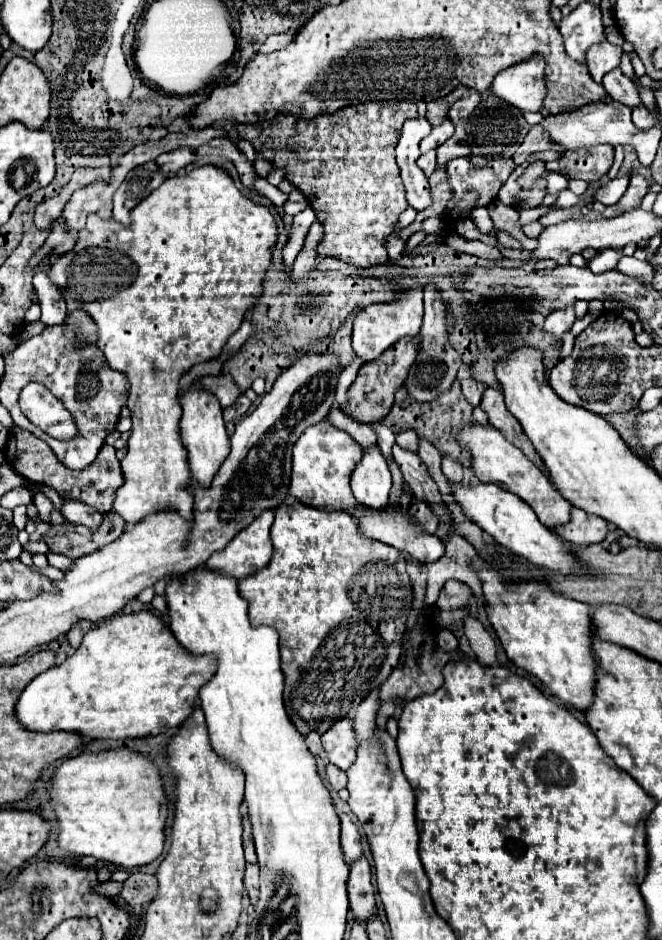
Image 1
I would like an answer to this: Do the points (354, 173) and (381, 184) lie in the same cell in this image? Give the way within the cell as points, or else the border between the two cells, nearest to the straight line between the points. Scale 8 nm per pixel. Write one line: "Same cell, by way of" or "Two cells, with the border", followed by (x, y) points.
Same cell, by way of (370, 178)

